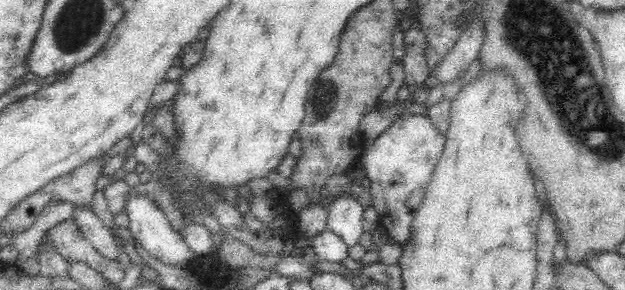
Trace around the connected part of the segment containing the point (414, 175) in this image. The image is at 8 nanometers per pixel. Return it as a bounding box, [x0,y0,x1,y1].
[361,113,445,249]

